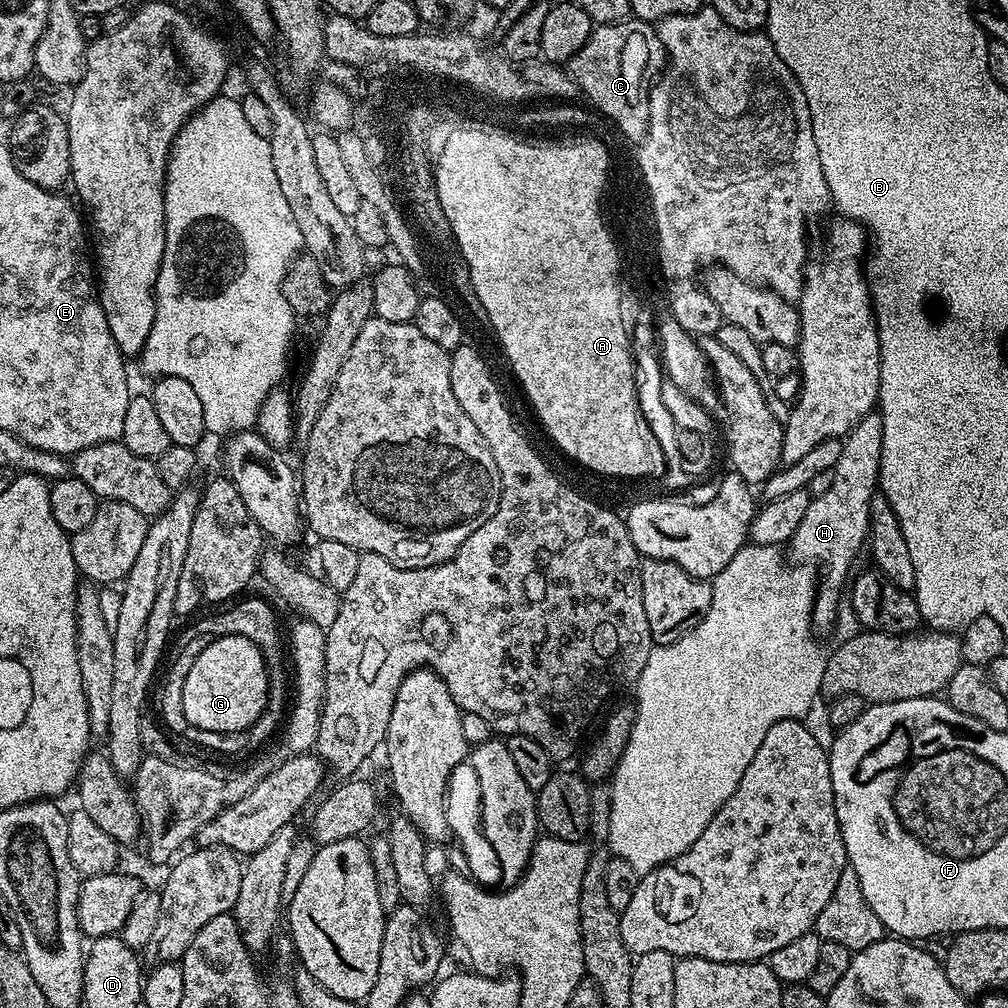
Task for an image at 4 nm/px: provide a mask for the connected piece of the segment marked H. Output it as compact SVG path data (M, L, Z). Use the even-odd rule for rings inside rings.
M873 410L850 430L847 436L843 437L842 455L838 457L838 462L834 468L834 482L831 483L830 490L826 494L812 499L810 506L806 510L806 515L802 522L798 522L798 530L794 530L790 541L792 548L791 559L796 562L803 562L809 566L821 564L824 573L821 571L818 576L818 587L816 589L816 601L812 607L812 626L817 633L831 633L836 626L836 618L840 615L842 601L840 601L840 591L845 591L849 583L850 575L848 571L852 568L852 563L856 560L860 548L865 547L868 539L868 523L872 515L870 514L870 502L873 496L877 495L880 483L880 459L882 458L882 418L879 411Z

